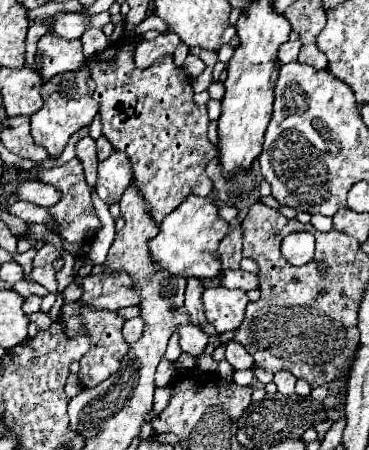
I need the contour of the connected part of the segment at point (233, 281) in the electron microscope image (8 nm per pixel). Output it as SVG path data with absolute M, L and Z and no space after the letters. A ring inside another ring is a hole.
M236 269L236 271L226 271L222 277L222 285L228 289L242 289L242 291L250 291L258 287L258 277L254 273Z

